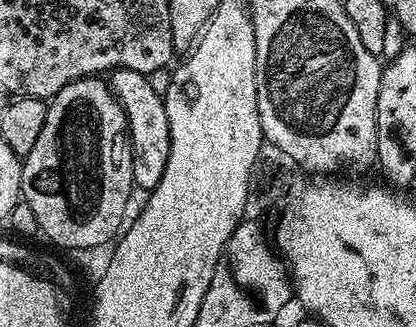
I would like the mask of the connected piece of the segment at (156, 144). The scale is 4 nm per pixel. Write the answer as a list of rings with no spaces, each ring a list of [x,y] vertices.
[[[126,68],[112,69],[107,83],[109,89],[113,91],[113,97],[121,103],[121,108],[129,123],[129,149],[133,155],[133,183],[138,189],[151,190],[159,186],[159,178],[163,178],[163,169],[167,166],[167,154],[171,146],[171,130],[167,122],[164,95],[155,92],[146,73]]]

